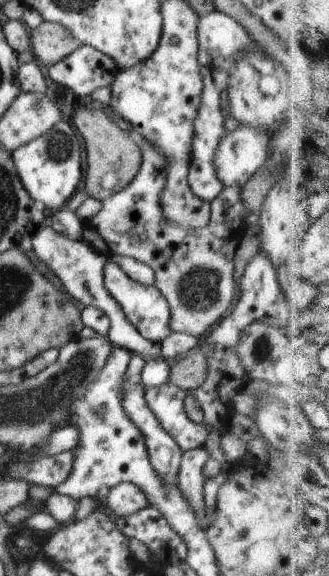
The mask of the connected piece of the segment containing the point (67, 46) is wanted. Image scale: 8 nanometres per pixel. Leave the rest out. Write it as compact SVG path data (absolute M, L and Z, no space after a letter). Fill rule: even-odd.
M42 21L39 27L29 30L31 51L48 68L68 57L81 44L63 25Z

